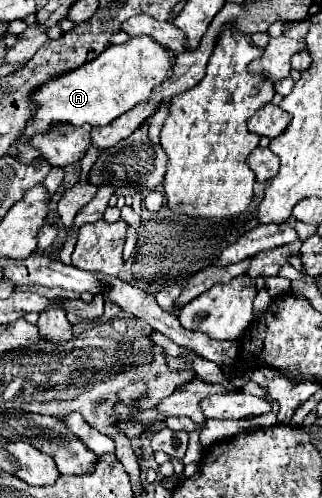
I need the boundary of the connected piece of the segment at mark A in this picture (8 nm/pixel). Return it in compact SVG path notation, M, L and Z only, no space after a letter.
M136 36L124 44L108 46L108 50L104 50L92 62L44 84L34 92L38 110L28 120L22 136L30 138L36 132L44 132L52 122L70 122L74 126L106 126L136 104L146 102L150 92L172 76L174 64L174 52L150 36Z

